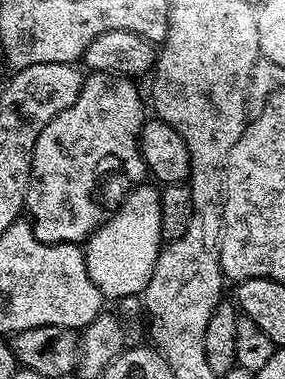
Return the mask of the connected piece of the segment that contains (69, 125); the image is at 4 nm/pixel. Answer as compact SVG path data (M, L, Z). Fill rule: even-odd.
M91 74L79 89L77 100L61 112L61 116L53 116L49 124L37 136L37 144L31 153L31 175L27 180L26 213L31 213L29 225L35 239L46 246L56 246L59 243L83 244L92 233L105 221L103 206L95 199L99 190L99 181L107 178L119 162L115 154L132 154L137 150L137 139L143 129L145 102L139 99L135 91L134 81L123 76L108 76L106 74Z

